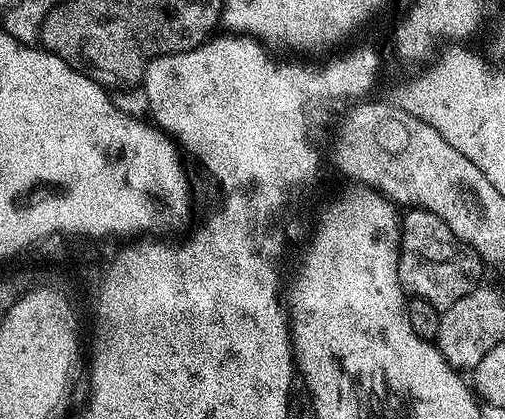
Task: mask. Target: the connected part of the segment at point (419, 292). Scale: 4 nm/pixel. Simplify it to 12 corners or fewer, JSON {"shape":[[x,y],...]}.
{"shape":[[439,216],[401,218],[399,280],[444,308],[482,285],[481,258]]}

